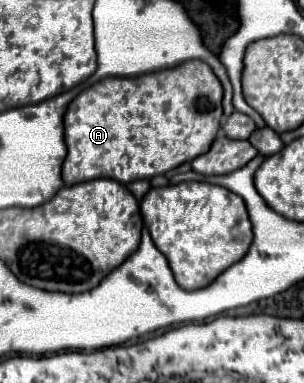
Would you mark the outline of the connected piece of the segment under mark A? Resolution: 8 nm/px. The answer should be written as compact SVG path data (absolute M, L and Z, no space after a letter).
M185 61L171 69L161 69L137 77L107 77L81 91L65 111L67 129L67 157L63 161L65 185L83 183L97 177L119 179L131 183L137 179L151 179L163 175L181 163L193 161L197 155L209 151L219 123L221 123L223 89L211 67L203 61Z

